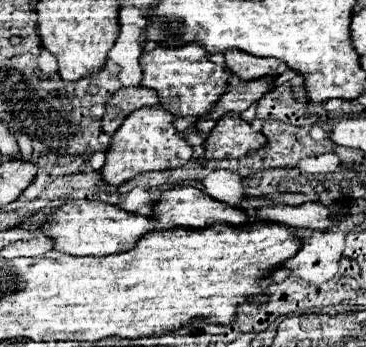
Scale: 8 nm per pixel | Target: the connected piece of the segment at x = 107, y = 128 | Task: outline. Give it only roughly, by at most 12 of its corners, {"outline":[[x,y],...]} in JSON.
{"outline":[[122,87],[106,105],[102,131],[114,135],[136,109],[158,105],[148,87]]}

